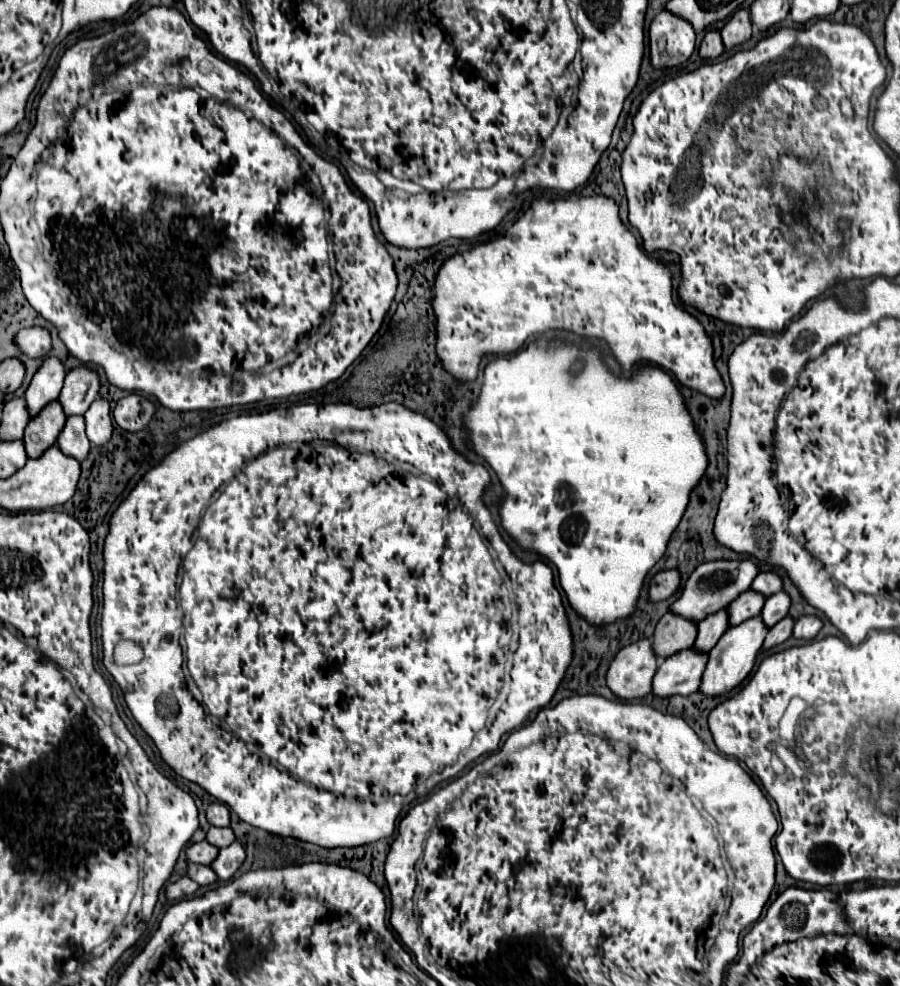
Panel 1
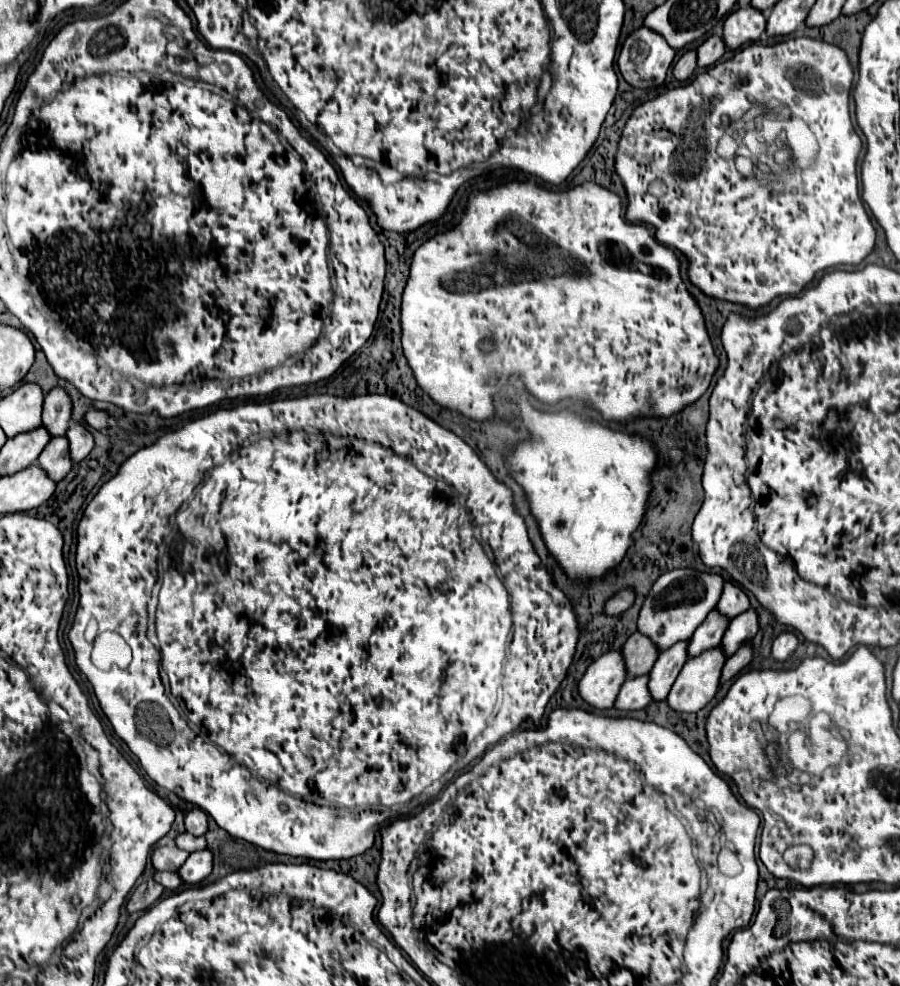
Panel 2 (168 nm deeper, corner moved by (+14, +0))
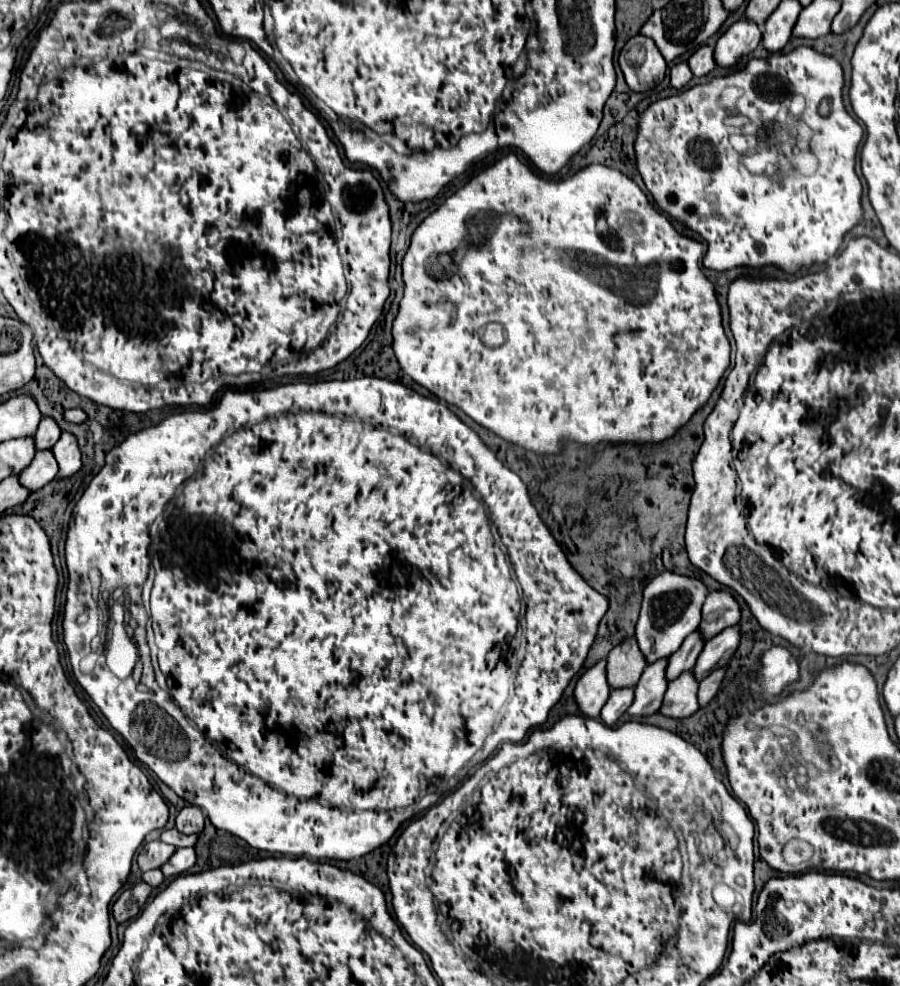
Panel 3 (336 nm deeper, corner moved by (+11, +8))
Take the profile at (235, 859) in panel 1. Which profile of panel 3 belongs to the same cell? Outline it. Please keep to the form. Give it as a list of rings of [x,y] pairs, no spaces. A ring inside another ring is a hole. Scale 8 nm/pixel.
[[[179,848],[179,850],[175,850],[175,854],[169,858],[169,862],[165,862],[165,864],[161,866],[161,870],[163,870],[163,874],[165,874],[167,878],[171,878],[171,876],[177,876],[177,874],[181,874],[181,872],[187,872],[189,868],[195,866],[195,862],[197,862],[195,848]]]

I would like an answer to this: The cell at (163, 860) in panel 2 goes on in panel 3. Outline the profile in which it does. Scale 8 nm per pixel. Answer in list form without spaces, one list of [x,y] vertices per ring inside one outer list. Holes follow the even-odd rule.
[[[161,840],[147,842],[147,844],[141,846],[141,850],[137,854],[139,868],[143,872],[153,870],[153,868],[161,868],[161,864],[165,864],[173,856],[173,852],[175,852],[175,848],[169,846],[169,844],[163,844]]]

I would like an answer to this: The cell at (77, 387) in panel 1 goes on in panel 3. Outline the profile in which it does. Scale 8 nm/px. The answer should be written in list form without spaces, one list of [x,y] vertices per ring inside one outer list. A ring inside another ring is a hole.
[[[45,416],[35,432],[35,444],[37,444],[37,450],[43,450],[43,448],[51,448],[61,436],[61,428],[57,424],[55,418],[51,416]]]

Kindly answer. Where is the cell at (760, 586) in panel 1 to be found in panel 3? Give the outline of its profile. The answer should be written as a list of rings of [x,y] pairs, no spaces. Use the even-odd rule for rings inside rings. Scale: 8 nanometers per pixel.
[[[715,590],[707,596],[703,604],[703,620],[699,630],[705,638],[713,638],[721,630],[737,624],[741,620],[741,606],[737,598],[727,590]]]

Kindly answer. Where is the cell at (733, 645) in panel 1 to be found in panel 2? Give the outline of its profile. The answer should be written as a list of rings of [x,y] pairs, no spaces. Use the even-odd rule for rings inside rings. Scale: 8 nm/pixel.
[[[720,648],[702,652],[698,658],[692,658],[684,664],[678,674],[666,702],[674,712],[698,712],[702,710],[718,692],[720,672],[726,662],[726,656]]]

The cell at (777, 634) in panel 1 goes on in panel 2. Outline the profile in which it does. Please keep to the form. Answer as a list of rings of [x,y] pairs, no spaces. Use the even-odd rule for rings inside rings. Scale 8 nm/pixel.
[[[746,644],[742,646],[734,656],[730,656],[722,668],[722,676],[720,676],[720,684],[728,682],[732,676],[736,676],[748,662],[752,660],[752,646]]]

